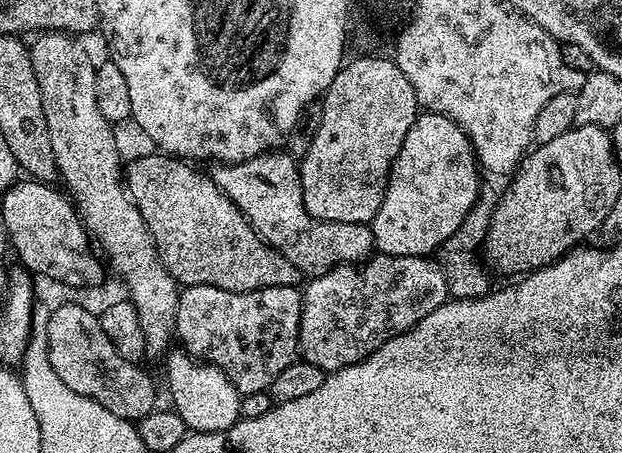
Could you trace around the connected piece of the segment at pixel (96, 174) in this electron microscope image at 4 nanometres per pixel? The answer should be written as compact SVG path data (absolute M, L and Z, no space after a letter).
M43 31L33 39L34 44L32 40L29 45L32 70L36 70L36 82L40 86L40 102L44 102L44 118L48 122L54 165L58 168L61 183L66 183L65 191L74 207L78 209L78 215L82 217L93 243L99 249L102 247L106 251L105 259L108 264L110 259L115 274L126 283L125 295L136 310L136 318L140 318L140 330L144 330L147 357L165 357L176 340L176 310L180 285L164 266L158 247L154 245L152 234L144 218L140 218L140 210L134 205L134 200L126 190L124 160L118 157L115 129L110 121L104 118L104 114L100 114L100 106L96 106L95 61L90 61L89 54L77 44L79 41L73 35L63 31Z

